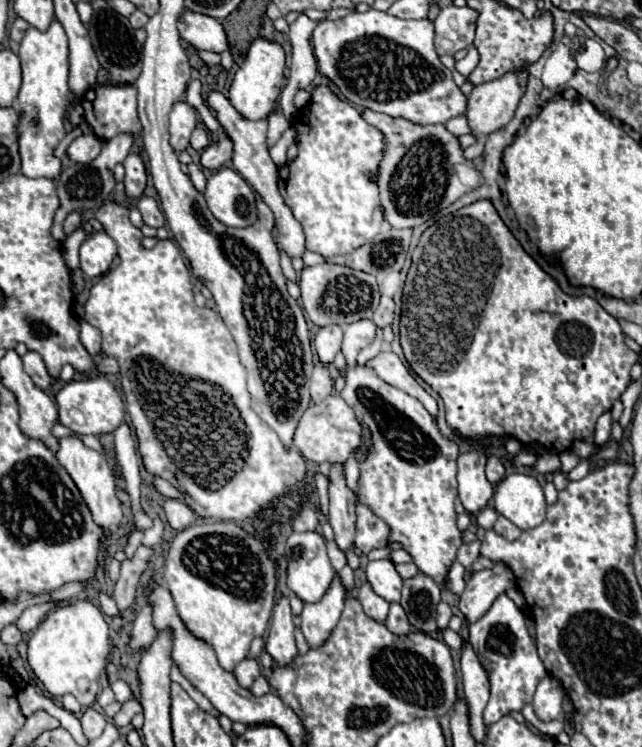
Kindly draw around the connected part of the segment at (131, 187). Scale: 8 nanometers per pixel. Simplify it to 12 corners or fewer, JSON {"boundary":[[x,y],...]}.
{"boundary":[[138,154],[124,160],[126,196],[138,200],[146,186],[146,168]]}

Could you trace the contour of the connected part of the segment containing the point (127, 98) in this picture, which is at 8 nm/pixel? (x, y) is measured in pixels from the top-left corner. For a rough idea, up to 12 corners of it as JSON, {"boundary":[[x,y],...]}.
{"boundary":[[96,84],[82,98],[100,140],[142,132],[136,88]]}

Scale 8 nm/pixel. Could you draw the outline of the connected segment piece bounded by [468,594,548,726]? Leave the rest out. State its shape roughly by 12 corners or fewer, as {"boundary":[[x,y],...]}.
{"boundary":[[506,594],[468,642],[488,672],[486,726],[532,702],[546,672]]}

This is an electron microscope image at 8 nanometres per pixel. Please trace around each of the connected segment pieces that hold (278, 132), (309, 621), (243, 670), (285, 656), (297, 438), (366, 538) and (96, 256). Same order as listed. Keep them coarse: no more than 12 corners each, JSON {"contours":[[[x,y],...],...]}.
{"contours":[[[280,104],[268,116],[268,146],[290,126]],[[336,576],[326,596],[304,604],[300,628],[320,648],[340,620],[346,590]],[[244,658],[234,674],[242,688],[250,688],[260,676],[260,664]],[[288,598],[274,606],[266,652],[278,666],[298,654]],[[342,396],[312,404],[294,446],[306,460],[344,464],[362,424]],[[356,504],[356,542],[368,554],[388,544],[388,524]],[[98,232],[80,246],[80,270],[90,278],[110,270],[114,240]]]}

